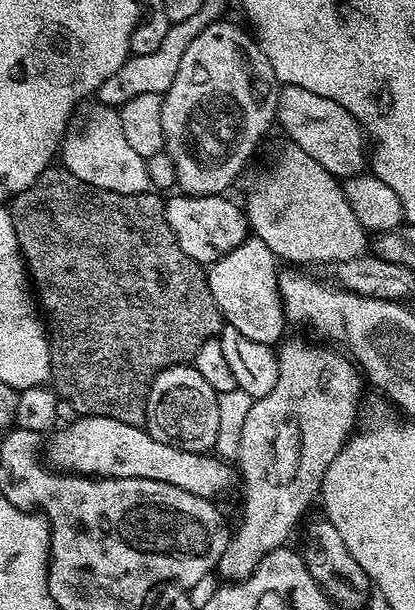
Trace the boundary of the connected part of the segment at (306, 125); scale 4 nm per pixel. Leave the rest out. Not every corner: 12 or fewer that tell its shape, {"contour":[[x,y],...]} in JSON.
{"contour":[[283,84],[278,127],[337,178],[369,164],[345,106]]}

